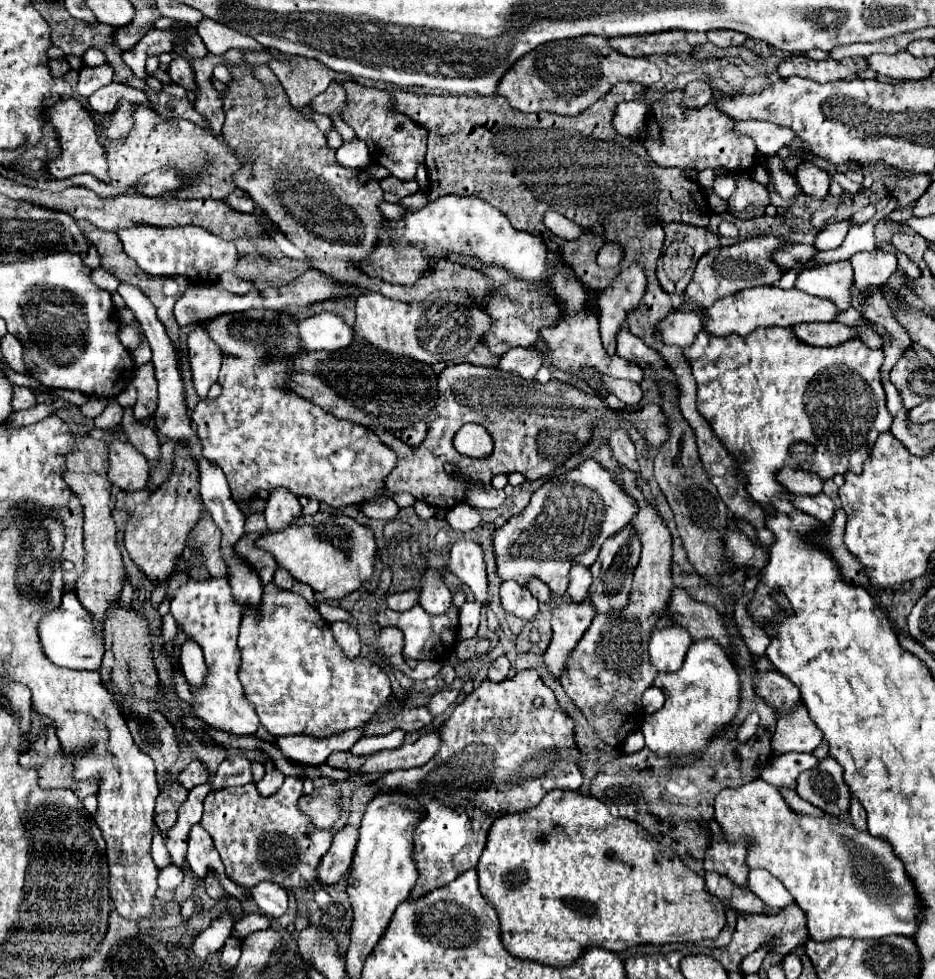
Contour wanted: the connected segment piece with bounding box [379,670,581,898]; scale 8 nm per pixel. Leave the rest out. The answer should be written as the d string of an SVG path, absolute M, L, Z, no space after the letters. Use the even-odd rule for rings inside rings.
M535 670L517 672L513 678L503 682L491 682L485 678L479 688L475 688L459 706L455 706L439 734L441 748L427 764L411 770L393 770L383 774L379 780L381 790L401 788L403 792L415 796L415 800L425 806L427 812L423 822L419 822L415 828L413 860L419 870L419 880L413 888L413 898L441 888L455 880L461 872L475 868L495 818L535 808L549 790L579 790L581 786L581 750L575 742L575 720L557 704L555 694L541 682ZM537 696L543 698L541 708L533 706L533 698Z

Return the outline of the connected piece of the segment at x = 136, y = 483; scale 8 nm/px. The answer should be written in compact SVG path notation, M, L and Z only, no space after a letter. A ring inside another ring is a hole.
M113 438L109 442L109 480L125 492L143 490L149 480L149 460L129 442Z

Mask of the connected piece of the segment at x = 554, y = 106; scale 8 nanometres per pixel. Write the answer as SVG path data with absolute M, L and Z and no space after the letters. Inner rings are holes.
M579 36L571 40L557 40L547 42L533 52L525 54L523 60L517 60L507 74L499 82L499 96L507 98L511 108L521 112L555 112L563 116L577 116L585 108L589 108L593 102L597 102L603 94L609 92L617 82L637 82L643 84L643 88L651 88L661 80L661 72L657 64L653 64L647 58L629 58L619 52L615 52L609 44L609 38L605 36Z

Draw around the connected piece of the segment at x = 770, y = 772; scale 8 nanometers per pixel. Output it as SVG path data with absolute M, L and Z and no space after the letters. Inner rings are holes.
M789 752L777 758L771 758L767 766L761 772L761 778L773 786L789 786L795 788L795 780L799 772L813 768L817 764L817 758L813 754L799 754Z

